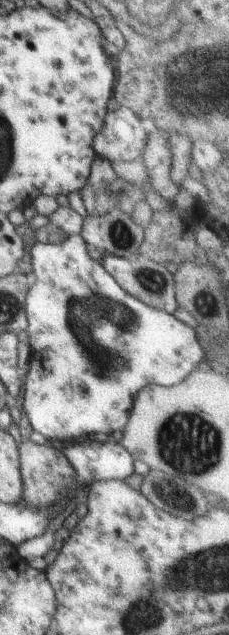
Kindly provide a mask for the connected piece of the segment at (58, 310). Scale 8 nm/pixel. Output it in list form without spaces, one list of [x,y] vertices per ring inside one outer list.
[[[80,234],[69,235],[63,244],[39,241],[30,252],[32,285],[25,303],[30,358],[22,410],[33,430],[49,441],[110,435],[127,424],[141,388],[147,384],[171,388],[185,380],[205,358],[192,327],[125,292],[101,263],[89,256],[85,246]]]

